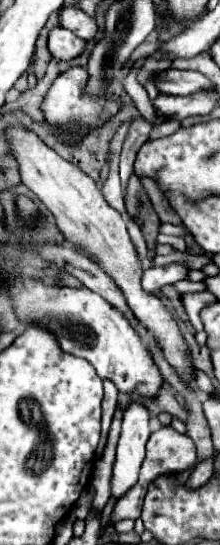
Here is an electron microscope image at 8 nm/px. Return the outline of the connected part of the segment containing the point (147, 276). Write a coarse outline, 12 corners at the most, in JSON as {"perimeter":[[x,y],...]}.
{"perimeter":[[185,264],[155,266],[143,272],[143,290],[157,292],[165,284],[185,280]]}

